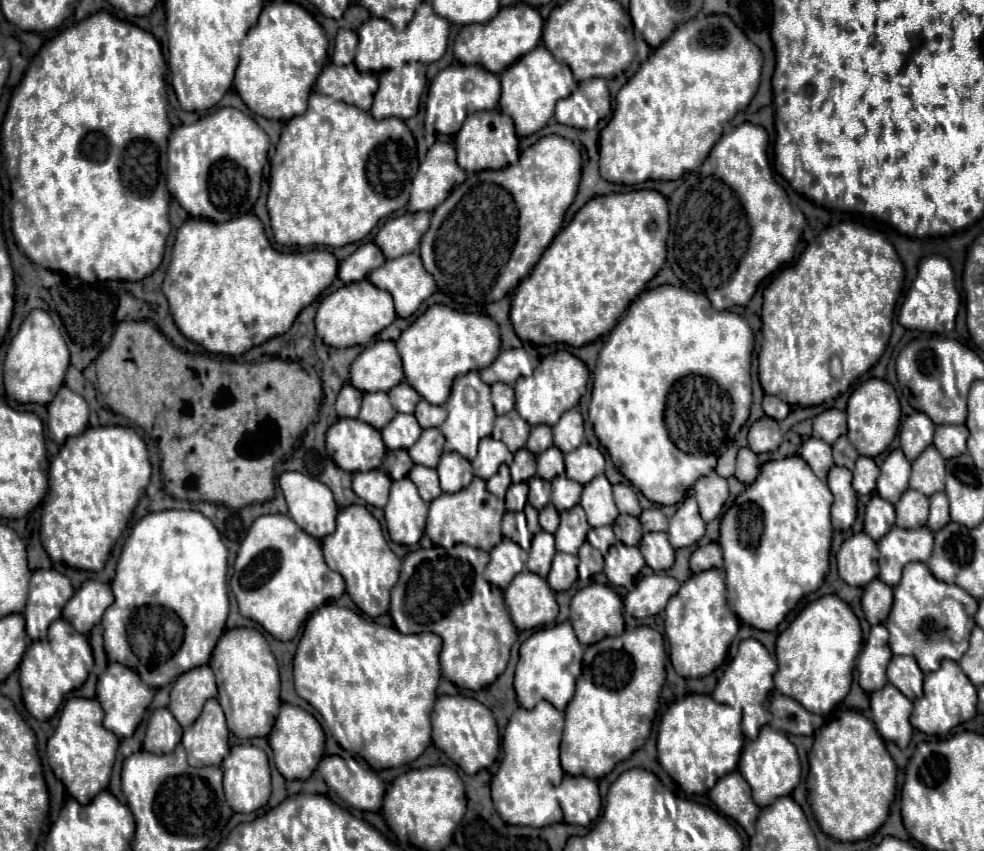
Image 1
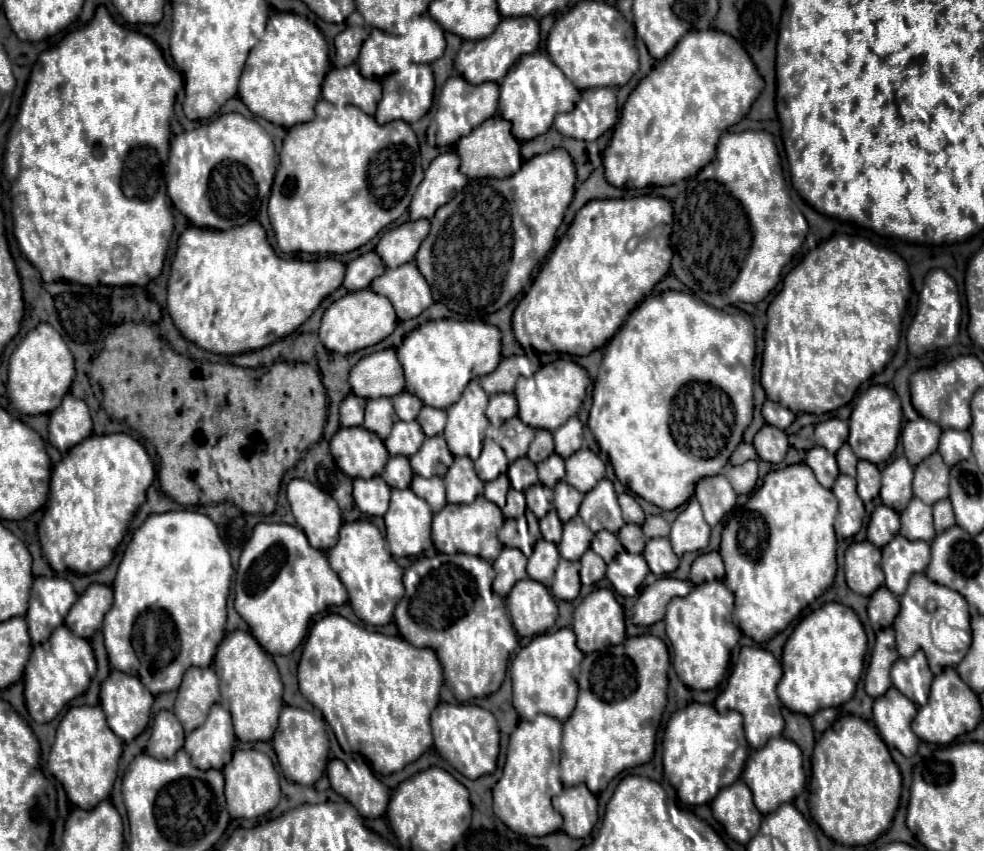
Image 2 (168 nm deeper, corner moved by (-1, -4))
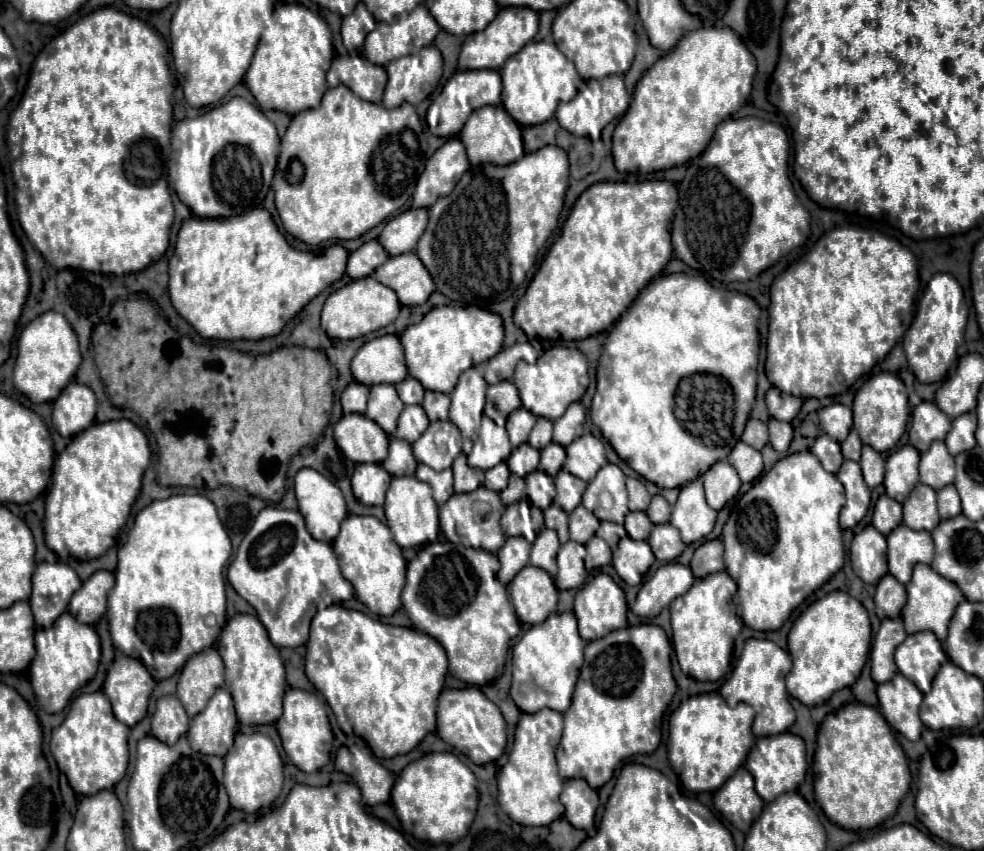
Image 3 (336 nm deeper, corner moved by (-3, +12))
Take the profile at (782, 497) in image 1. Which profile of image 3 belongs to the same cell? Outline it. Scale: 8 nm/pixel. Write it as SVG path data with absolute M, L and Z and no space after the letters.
M809 450L789 454L773 464L749 492L733 506L727 524L723 526L721 542L725 546L725 570L737 582L739 614L743 622L759 632L777 630L789 614L817 588L821 588L844 564L843 530L839 526L839 510L845 504L843 484L835 474L825 472L817 456Z

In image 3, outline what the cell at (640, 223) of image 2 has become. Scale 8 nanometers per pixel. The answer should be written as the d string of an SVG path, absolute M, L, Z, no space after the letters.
M667 180L597 182L589 186L577 198L559 238L549 248L527 292L517 302L521 308L525 308L525 320L521 320L519 328L529 338L549 340L583 340L593 334L607 332L629 308L639 290L643 290L645 284L671 260L671 222L677 202L677 188Z

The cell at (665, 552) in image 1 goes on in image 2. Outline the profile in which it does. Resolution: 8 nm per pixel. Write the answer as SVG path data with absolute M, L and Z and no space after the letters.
M669 538L647 540L643 556L645 556L645 560L647 560L647 564L655 576L671 574L679 566L679 556L675 556L675 552L669 544Z

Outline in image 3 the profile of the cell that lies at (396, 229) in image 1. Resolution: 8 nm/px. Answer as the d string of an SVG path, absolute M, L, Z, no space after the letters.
M425 208L405 210L385 224L379 242L389 252L389 256L397 256L401 252L413 252L421 232L425 230L427 220L429 214Z

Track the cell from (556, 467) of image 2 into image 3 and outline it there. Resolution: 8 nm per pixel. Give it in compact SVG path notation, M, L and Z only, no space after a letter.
M551 442L547 448L541 450L541 464L539 464L539 470L547 472L549 476L555 476L561 468L563 468L563 462L565 462L565 448L561 444L555 444Z

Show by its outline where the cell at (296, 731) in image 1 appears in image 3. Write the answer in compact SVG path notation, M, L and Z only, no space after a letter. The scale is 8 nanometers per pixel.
M287 688L283 698L283 716L277 720L277 730L281 734L283 750L299 770L315 772L329 762L333 732L329 726L325 704L315 694L299 688Z

